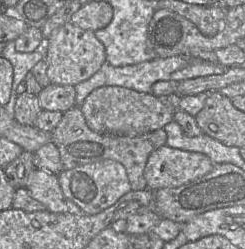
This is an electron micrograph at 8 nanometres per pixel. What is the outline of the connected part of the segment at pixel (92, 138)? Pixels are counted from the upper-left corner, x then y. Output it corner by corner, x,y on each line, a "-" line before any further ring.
77,106
63,113
61,121
52,131
52,143
59,151
64,169
103,160
114,160
125,167
133,191
147,189
144,169
148,157
154,150
166,145
166,141
167,133
164,129
158,129
139,136
97,133
87,126
83,113

